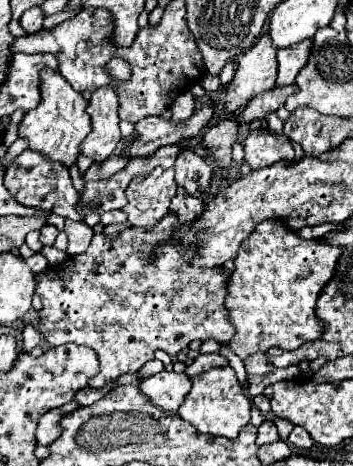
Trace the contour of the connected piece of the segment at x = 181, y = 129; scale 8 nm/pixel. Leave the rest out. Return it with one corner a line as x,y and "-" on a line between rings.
204,106
196,110
190,120
186,122
170,122
162,116
148,116
142,118
142,122
136,124
136,136
134,142
124,150
128,158
144,158
154,154
158,148
168,144
180,144
184,140
192,140
202,134
202,130
210,124
214,118
214,108

